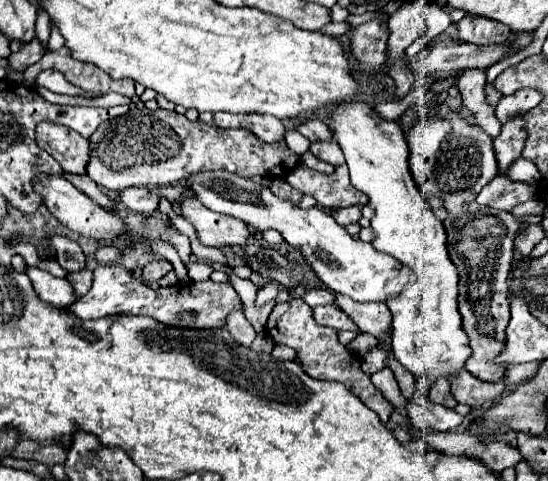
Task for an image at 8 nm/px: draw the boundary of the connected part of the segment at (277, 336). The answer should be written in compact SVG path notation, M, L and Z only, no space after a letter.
M293 300L287 304L277 304L267 320L267 334L277 342L277 344L285 344L291 346L297 352L297 358L303 366L303 370L317 380L335 380L345 384L351 392L355 392L361 402L371 408L379 420L383 424L389 422L389 416L393 412L393 404L373 386L371 378L361 370L361 358L353 356L339 340L337 340L337 332L333 332L333 328L325 328L319 326L313 320L311 314L311 306L307 306L301 300Z

